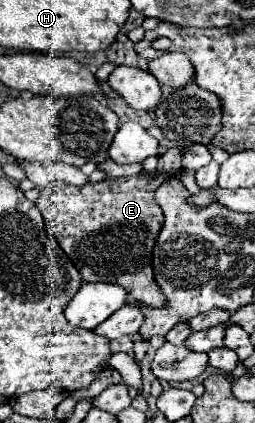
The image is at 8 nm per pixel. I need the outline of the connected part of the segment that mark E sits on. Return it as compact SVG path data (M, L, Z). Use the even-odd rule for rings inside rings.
M133 175L123 179L105 179L75 187L63 181L51 181L39 195L37 207L43 213L47 231L57 239L67 257L79 269L83 281L101 281L121 285L131 301L145 305L163 305L163 293L153 279L151 249L163 225L163 211L155 203L155 189L169 175Z

